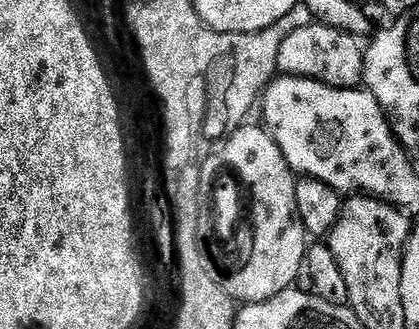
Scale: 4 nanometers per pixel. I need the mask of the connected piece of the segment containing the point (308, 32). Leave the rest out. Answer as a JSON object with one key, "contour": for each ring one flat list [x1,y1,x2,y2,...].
{"contour":[[325,23,299,24,298,28,285,34,276,46,276,69,287,77,307,77,338,89,357,86,360,81,360,45,349,32,335,29]]}

